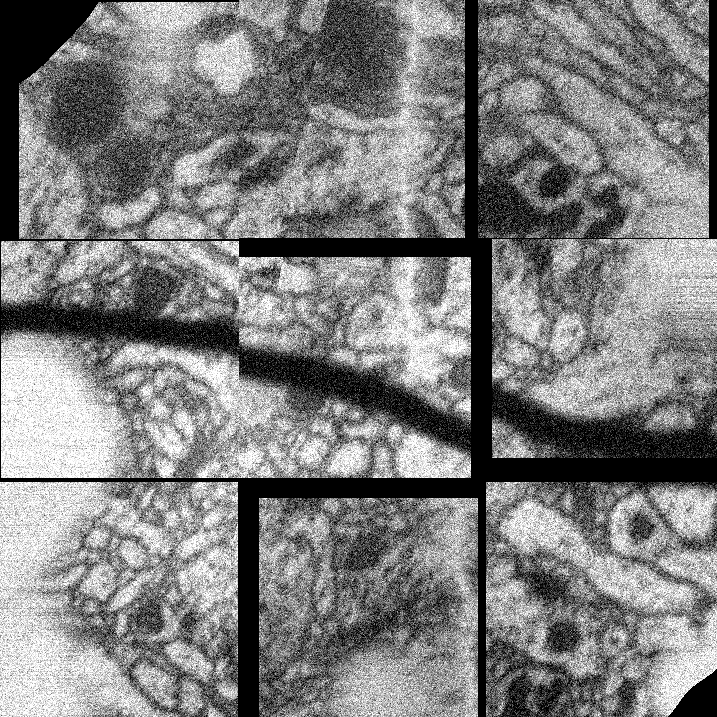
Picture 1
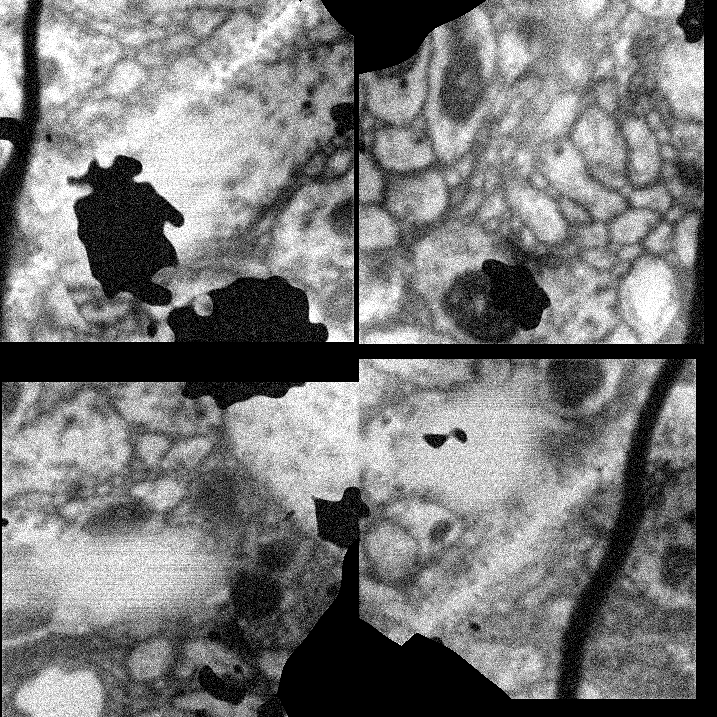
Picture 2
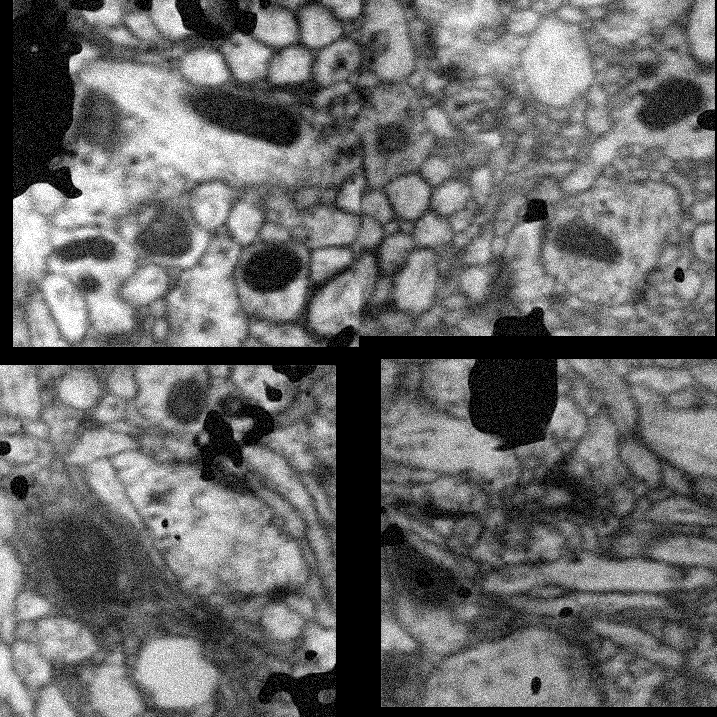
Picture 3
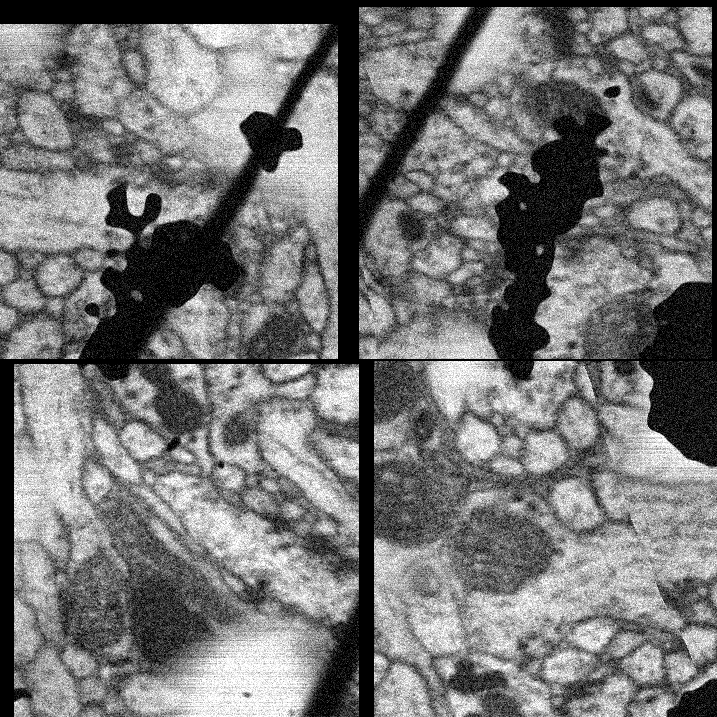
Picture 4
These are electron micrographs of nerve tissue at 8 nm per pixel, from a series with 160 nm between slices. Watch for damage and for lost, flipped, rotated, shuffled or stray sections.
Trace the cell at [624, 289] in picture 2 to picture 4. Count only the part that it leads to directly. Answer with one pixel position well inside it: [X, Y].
[347, 391]

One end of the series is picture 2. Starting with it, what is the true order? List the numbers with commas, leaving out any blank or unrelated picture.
2, 3, 1, 4

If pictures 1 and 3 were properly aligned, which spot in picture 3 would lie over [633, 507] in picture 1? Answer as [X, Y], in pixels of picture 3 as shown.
[333, 19]

